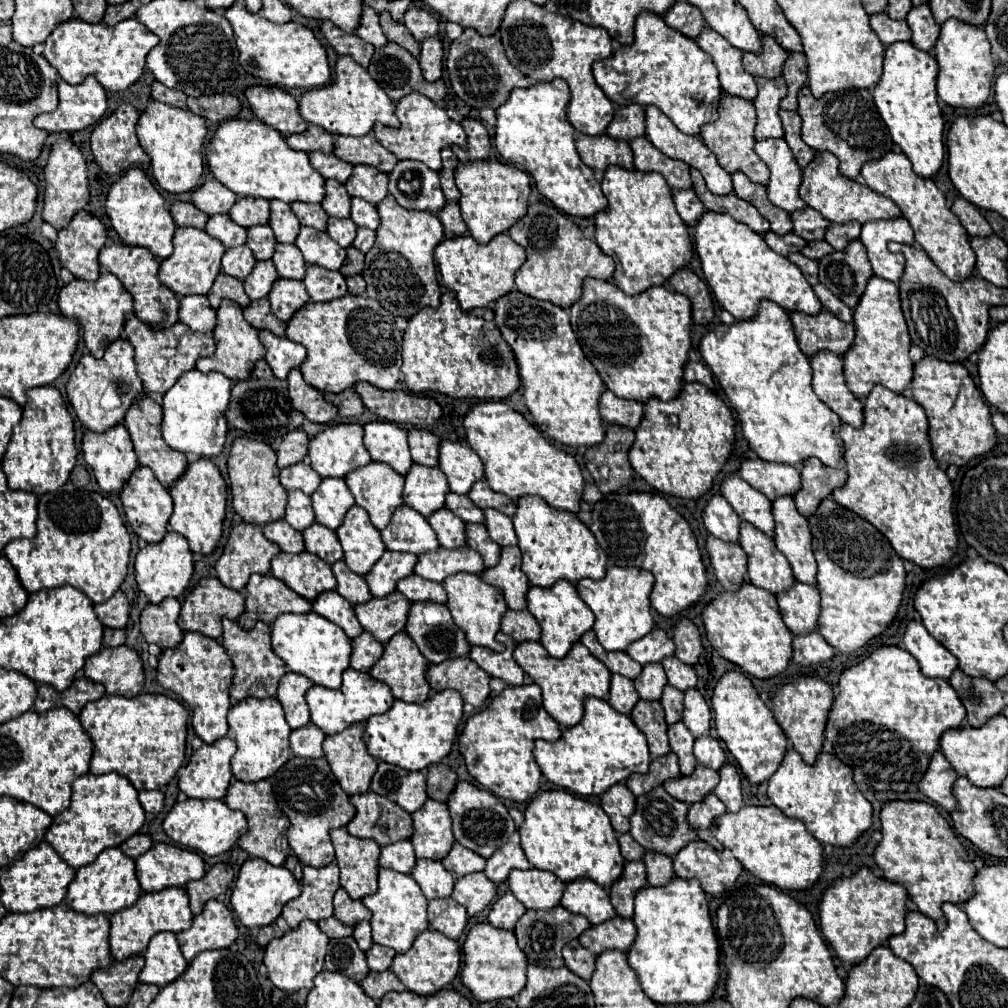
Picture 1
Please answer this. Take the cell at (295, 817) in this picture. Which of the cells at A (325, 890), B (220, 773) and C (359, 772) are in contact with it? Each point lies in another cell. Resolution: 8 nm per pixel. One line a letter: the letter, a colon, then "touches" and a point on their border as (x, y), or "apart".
A: touches (318, 867)
B: apart
C: touches (335, 776)

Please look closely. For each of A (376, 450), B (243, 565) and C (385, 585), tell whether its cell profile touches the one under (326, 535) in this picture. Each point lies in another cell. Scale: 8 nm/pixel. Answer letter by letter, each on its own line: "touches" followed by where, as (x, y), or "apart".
A: apart
B: apart
C: apart

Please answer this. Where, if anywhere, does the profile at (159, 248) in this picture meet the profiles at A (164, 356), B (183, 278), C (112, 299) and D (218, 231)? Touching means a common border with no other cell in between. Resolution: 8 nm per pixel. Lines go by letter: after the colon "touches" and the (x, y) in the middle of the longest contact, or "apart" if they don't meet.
A: apart
B: touches (172, 245)
C: apart
D: apart

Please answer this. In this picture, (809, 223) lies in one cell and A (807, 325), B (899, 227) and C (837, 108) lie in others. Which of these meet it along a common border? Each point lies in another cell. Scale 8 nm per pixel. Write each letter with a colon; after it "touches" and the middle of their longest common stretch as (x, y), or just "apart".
A: apart
B: apart
C: apart

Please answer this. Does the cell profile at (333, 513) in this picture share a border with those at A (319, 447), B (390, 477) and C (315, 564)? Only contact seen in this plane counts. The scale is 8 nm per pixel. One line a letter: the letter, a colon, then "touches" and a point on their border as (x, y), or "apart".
A: touches (333, 477)
B: touches (349, 491)
C: apart

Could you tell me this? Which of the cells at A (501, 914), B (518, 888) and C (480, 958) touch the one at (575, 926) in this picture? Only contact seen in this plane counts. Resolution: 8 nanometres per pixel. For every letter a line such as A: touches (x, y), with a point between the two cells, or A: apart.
A: touches (518, 919)
B: touches (542, 910)
C: touches (520, 947)

